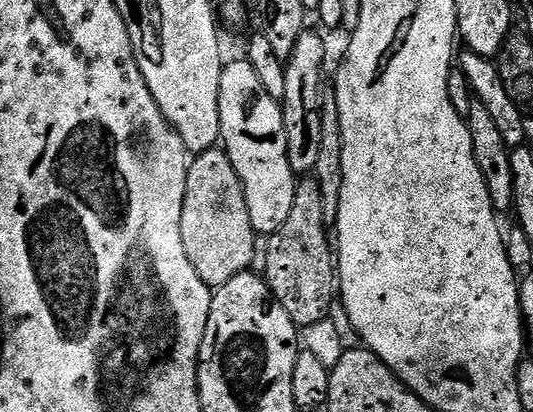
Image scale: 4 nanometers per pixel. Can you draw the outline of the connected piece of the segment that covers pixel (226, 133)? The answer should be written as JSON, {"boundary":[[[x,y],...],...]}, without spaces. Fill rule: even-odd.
{"boundary":[[[239,57],[236,63],[228,62],[221,73],[219,133],[222,150],[227,152],[229,161],[233,161],[233,169],[237,169],[237,177],[243,186],[249,221],[260,236],[269,237],[274,231],[281,229],[281,225],[285,225],[285,217],[289,217],[289,209],[293,209],[297,177],[289,165],[289,153],[285,149],[285,125],[280,100],[265,93],[261,77],[257,77],[253,65],[249,65],[246,58]]]}

